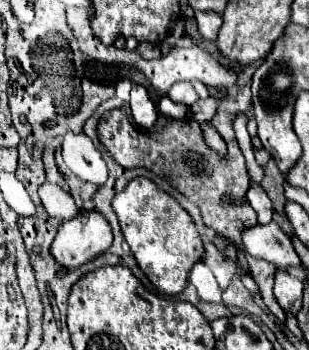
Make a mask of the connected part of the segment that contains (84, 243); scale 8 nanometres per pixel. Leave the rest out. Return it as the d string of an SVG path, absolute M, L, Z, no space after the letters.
M91 210L59 226L51 244L51 256L59 266L73 270L101 256L111 244L113 234L109 222L99 212Z

